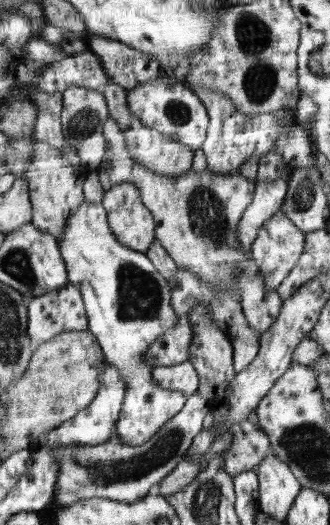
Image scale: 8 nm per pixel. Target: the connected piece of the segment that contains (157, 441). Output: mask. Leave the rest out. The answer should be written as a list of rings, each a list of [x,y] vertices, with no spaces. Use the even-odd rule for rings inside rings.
[[[198,392],[187,397],[187,402],[177,415],[161,426],[155,436],[141,446],[127,446],[115,441],[106,441],[95,446],[57,447],[50,454],[58,460],[58,481],[54,484],[52,507],[71,506],[82,499],[106,498],[115,502],[131,504],[146,497],[149,488],[159,482],[163,476],[173,472],[192,448],[195,437],[203,430],[203,420],[211,409],[209,399]]]

